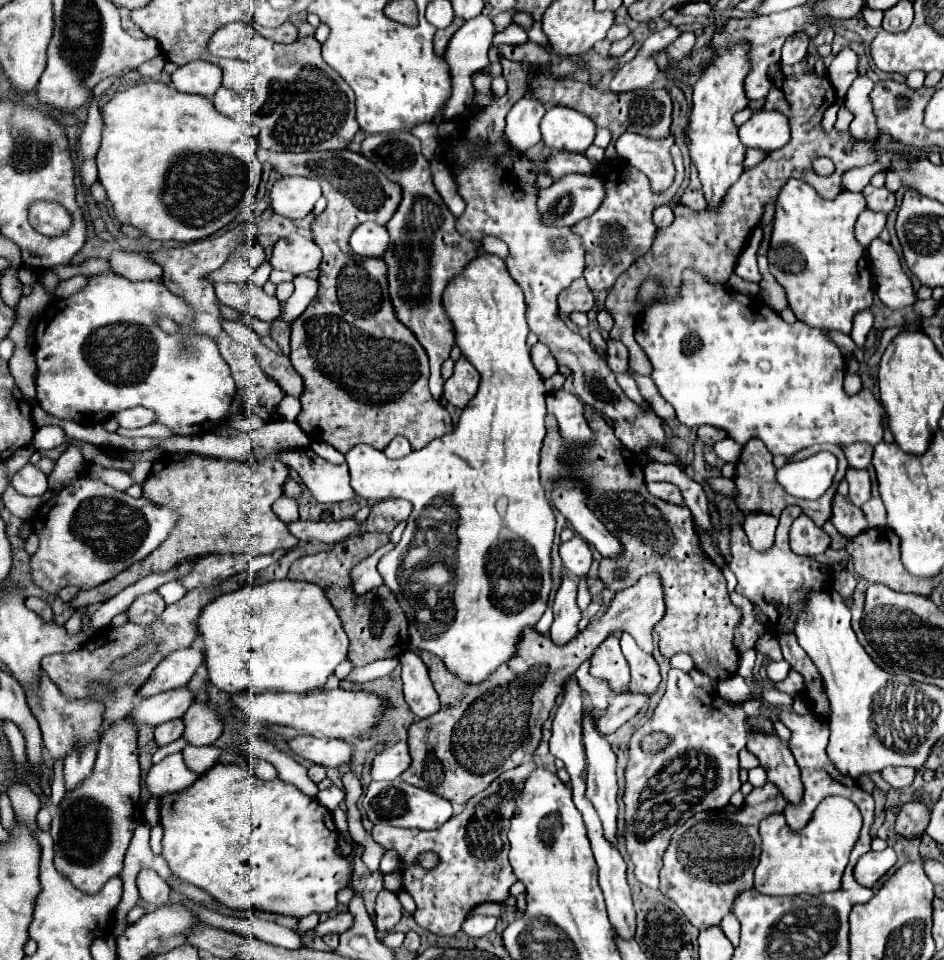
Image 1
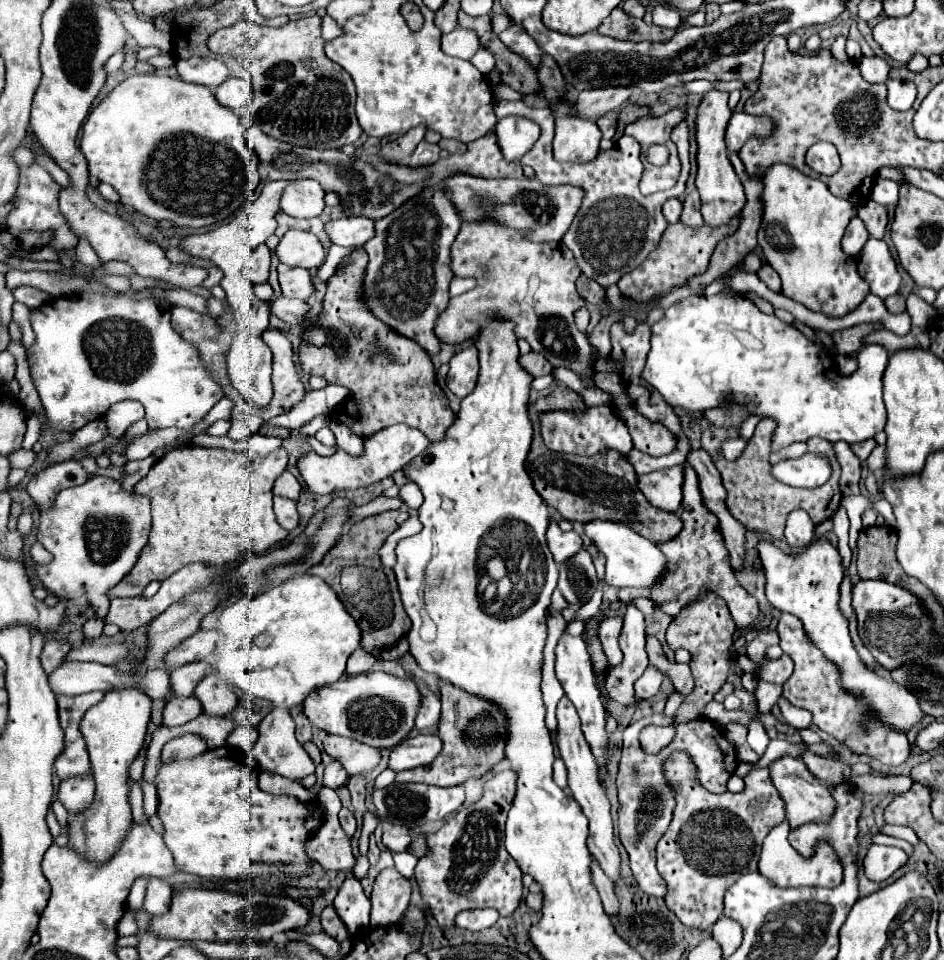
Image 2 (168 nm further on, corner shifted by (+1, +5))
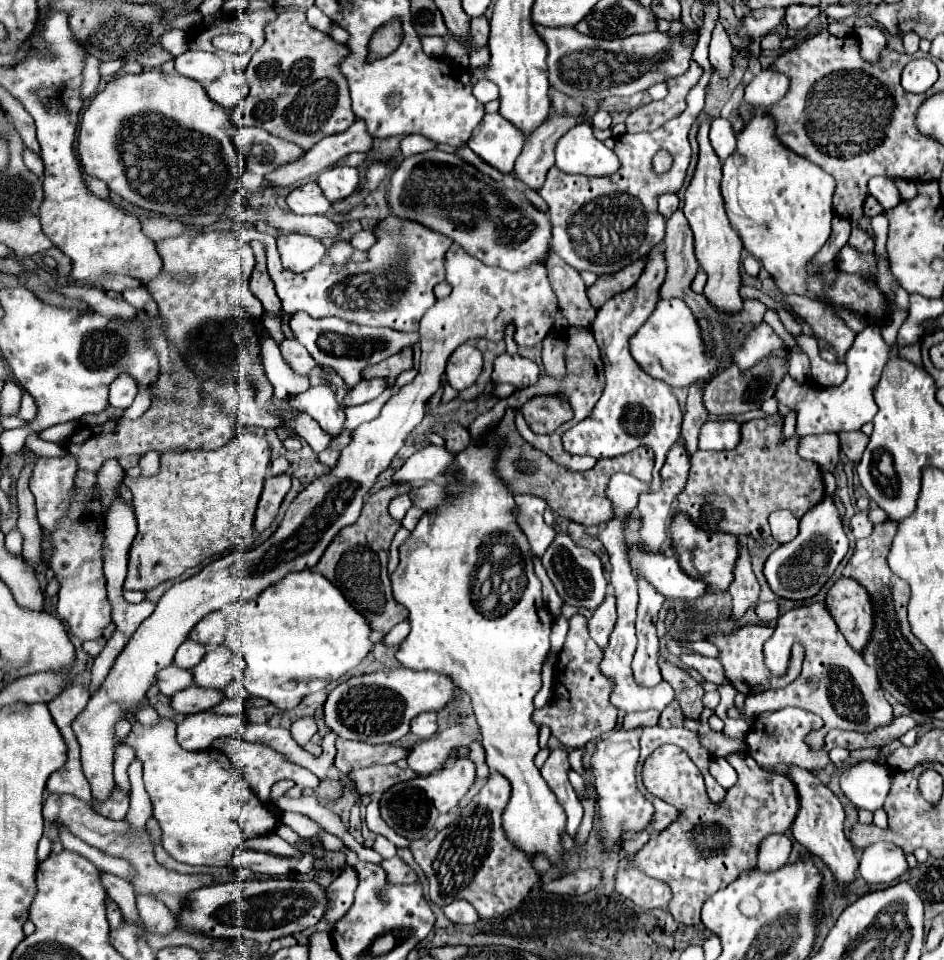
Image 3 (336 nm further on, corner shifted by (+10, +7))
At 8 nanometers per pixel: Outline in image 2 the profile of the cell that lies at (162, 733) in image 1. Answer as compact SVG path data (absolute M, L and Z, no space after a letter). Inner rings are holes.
M173 696L169 698L165 712L163 712L163 724L165 726L179 726L189 722L191 718L197 718L203 712L201 702L195 696Z

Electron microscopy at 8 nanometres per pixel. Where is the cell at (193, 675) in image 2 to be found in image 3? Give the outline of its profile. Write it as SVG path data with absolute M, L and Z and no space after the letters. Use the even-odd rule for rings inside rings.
M184 642L178 650L176 650L176 656L174 656L174 664L178 668L184 668L184 670L192 670L206 654L206 648L198 642Z

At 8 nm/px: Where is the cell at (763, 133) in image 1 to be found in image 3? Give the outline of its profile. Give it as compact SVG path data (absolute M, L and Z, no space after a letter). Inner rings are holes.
M716 118L712 122L712 128L710 128L710 142L716 150L716 154L720 156L720 160L728 158L728 154L734 152L734 146L736 146L736 132L730 124L728 118Z

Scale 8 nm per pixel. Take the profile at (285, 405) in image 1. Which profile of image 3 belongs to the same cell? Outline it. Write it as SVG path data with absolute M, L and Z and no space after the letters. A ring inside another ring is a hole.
M296 312L290 316L290 330L294 338L310 352L310 356L326 368L332 368L350 388L354 388L362 376L360 370L368 364L376 364L380 360L386 360L388 356L394 356L404 346L414 346L418 342L418 334L402 334L390 328L372 328L372 326L358 326L340 318L312 318L306 312ZM328 336L342 336L344 346L334 346Z

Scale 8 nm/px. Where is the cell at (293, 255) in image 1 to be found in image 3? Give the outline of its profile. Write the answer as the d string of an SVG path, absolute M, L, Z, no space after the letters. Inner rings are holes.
M282 234L276 240L282 266L294 272L304 272L322 262L326 250L320 240L306 234Z

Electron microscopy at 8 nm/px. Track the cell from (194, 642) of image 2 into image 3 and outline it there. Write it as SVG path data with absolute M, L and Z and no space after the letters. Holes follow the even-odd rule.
M212 612L194 626L188 638L204 646L218 646L224 642L224 636L226 636L226 620L220 612Z

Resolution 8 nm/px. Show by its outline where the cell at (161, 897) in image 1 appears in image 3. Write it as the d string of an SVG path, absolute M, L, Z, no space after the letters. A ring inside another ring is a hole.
M138 894L136 904L138 904L140 918L150 930L158 934L166 934L178 926L176 916L168 910L168 906L158 898L154 898L152 894Z

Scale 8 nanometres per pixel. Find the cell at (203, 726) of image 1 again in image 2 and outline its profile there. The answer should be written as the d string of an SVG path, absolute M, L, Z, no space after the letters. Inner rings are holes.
M215 672L197 684L195 696L201 700L203 712L209 716L227 716L237 704L237 696L231 686Z

